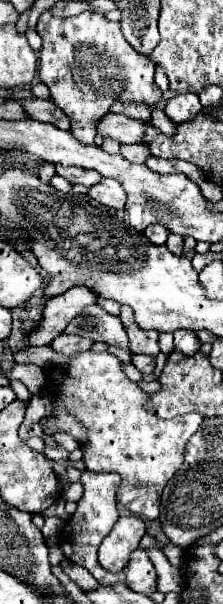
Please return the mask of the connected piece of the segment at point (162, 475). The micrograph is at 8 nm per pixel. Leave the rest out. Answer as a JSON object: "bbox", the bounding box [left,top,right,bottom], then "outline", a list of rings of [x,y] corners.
{"bbox":[41,351,203,519],"outline":[[[107,351],[77,353],[73,363],[51,371],[49,383],[53,389],[53,411],[41,419],[45,435],[61,431],[83,441],[83,463],[89,471],[115,471],[121,475],[117,501],[135,515],[157,519],[161,489],[181,467],[185,445],[203,423],[201,413],[165,421],[145,411],[143,403],[149,395],[127,379],[121,361]]]}

